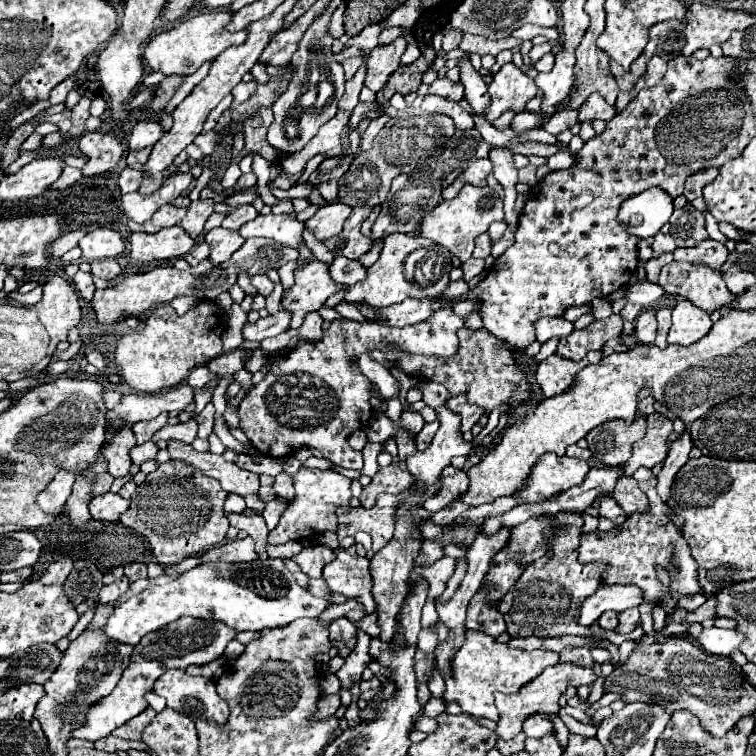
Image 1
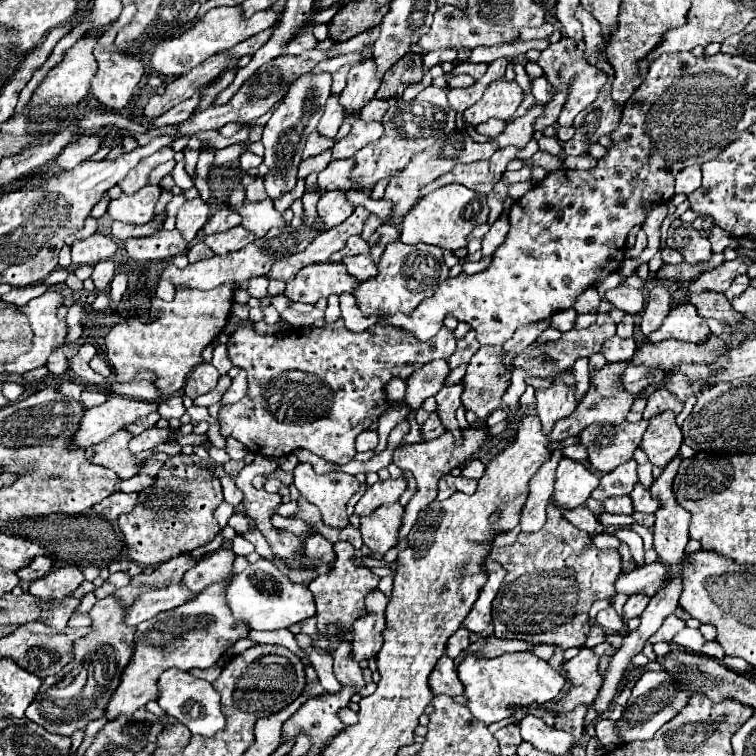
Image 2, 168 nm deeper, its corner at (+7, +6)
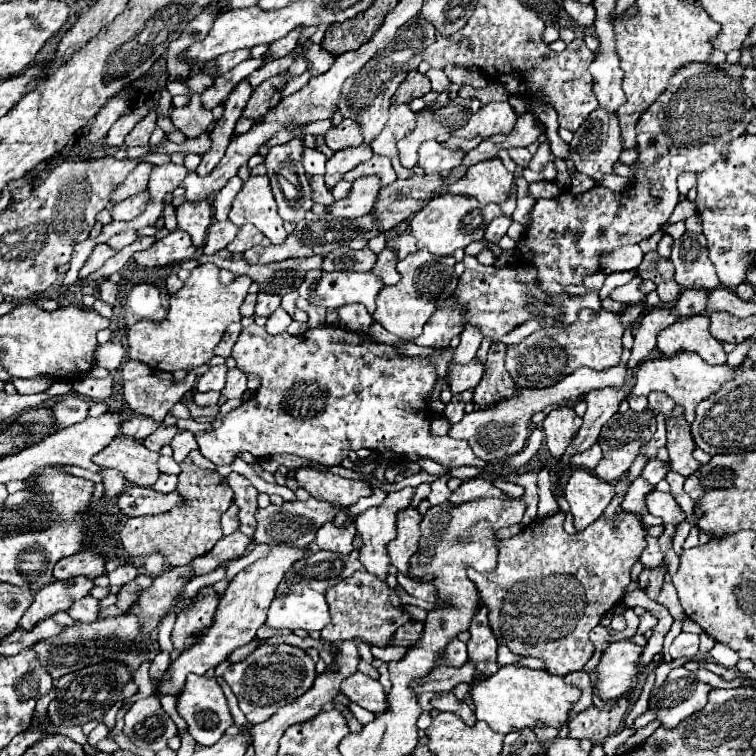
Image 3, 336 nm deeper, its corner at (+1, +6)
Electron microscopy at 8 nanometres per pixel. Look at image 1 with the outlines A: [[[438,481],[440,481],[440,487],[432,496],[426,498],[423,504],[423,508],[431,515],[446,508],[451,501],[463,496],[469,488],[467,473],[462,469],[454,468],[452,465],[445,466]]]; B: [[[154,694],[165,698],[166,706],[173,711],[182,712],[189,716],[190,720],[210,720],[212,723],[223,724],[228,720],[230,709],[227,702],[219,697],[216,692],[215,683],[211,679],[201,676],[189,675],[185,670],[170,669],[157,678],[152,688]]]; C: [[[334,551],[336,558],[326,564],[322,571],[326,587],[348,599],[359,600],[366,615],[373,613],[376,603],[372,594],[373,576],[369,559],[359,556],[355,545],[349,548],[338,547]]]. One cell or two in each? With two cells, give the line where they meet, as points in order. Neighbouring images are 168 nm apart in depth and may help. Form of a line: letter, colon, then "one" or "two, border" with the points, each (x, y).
A: one
B: one
C: one

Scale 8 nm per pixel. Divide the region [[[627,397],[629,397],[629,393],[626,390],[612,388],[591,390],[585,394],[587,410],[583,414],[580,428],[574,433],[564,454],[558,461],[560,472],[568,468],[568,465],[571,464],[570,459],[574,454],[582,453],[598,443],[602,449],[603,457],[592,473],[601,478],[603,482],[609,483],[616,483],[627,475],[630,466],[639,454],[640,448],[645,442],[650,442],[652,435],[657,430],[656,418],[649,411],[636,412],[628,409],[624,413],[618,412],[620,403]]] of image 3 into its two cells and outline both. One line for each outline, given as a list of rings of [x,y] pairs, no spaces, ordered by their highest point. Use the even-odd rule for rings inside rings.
[[[612,388],[591,390],[585,394],[587,410],[583,414],[580,428],[574,433],[558,461],[560,472],[568,468],[574,454],[582,453],[597,443],[601,429],[613,418],[613,414],[619,410],[618,407],[622,400],[627,397],[629,397],[629,393],[626,390]]]
[[[628,409],[627,412],[615,412],[613,418],[603,426],[597,443],[603,452],[603,457],[593,470],[593,474],[601,478],[603,482],[616,483],[625,477],[630,466],[638,456],[640,448],[645,442],[650,442],[652,435],[657,430],[655,416],[649,412],[636,412]]]

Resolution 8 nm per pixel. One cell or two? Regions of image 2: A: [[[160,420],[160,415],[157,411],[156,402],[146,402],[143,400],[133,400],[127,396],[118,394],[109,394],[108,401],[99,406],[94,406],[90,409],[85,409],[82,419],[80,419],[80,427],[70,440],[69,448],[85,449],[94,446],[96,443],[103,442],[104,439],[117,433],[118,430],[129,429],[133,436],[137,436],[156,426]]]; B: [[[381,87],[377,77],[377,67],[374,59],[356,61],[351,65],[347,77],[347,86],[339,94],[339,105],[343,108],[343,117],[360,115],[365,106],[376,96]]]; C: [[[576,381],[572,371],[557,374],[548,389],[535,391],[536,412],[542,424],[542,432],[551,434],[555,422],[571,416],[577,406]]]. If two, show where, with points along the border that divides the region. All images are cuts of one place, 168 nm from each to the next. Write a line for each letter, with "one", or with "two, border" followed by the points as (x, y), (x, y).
A: two, border (156, 411), (150, 411), (127, 427)
B: one
C: one

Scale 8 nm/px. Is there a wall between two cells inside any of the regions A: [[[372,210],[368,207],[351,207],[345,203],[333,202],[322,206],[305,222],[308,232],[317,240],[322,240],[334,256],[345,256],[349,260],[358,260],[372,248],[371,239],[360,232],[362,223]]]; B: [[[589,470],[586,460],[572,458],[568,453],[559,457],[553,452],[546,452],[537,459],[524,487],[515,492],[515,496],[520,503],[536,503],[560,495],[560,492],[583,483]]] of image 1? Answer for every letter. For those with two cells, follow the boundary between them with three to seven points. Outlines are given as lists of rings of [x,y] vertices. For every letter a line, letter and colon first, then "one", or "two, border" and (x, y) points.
A: two, border (352, 207), (340, 230), (323, 240)
B: one

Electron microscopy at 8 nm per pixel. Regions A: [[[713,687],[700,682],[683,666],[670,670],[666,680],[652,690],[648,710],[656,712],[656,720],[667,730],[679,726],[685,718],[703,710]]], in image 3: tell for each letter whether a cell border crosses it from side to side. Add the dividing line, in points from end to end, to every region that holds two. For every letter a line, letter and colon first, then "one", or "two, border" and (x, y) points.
A: one

